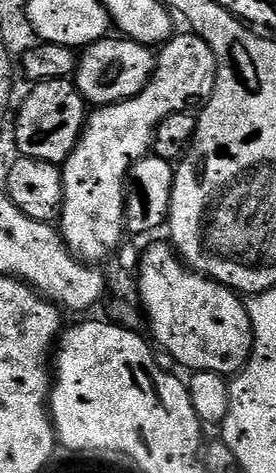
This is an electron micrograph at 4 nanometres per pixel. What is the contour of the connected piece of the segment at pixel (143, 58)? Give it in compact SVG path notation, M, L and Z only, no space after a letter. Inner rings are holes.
M109 35L87 46L79 54L74 74L76 90L89 106L113 105L138 95L156 69L157 54L149 46L129 41L120 35Z

